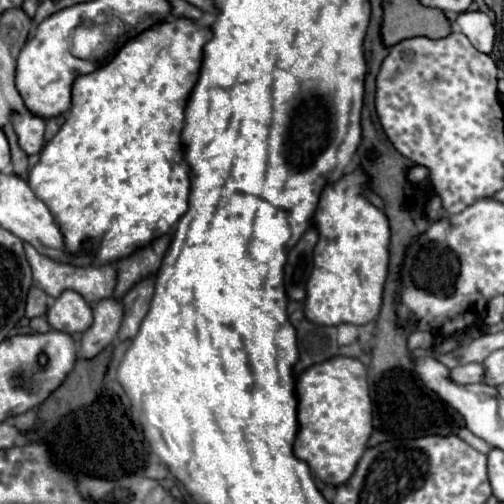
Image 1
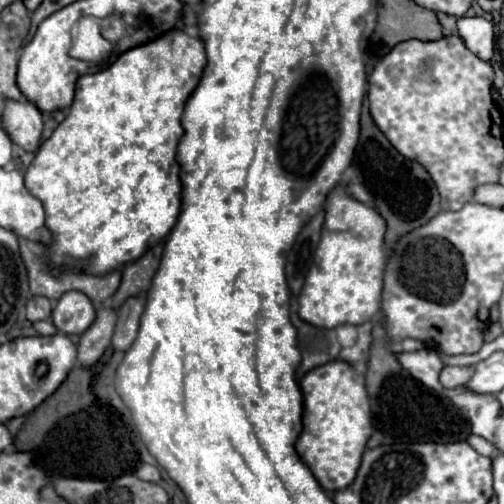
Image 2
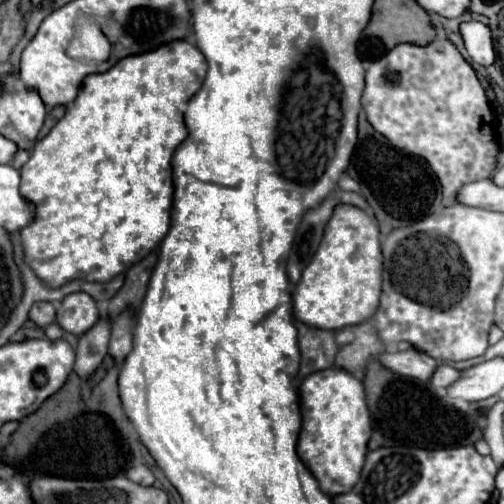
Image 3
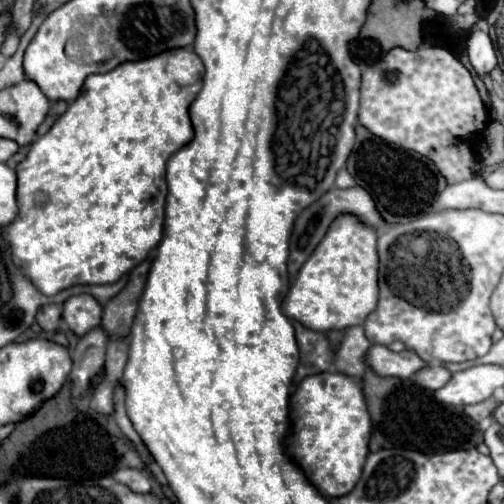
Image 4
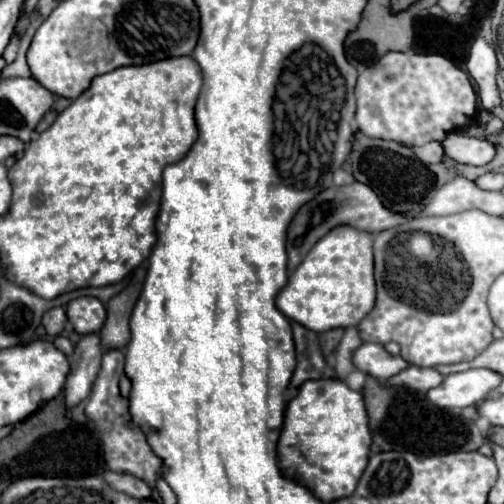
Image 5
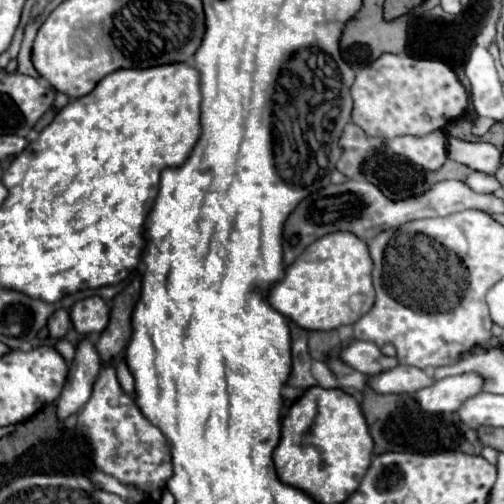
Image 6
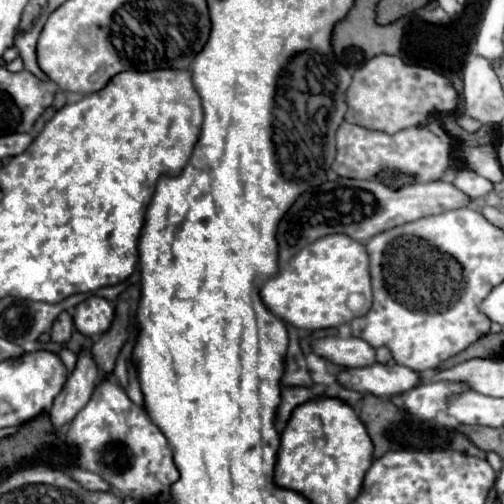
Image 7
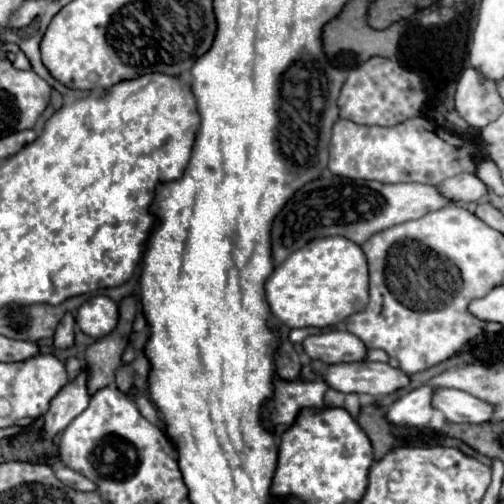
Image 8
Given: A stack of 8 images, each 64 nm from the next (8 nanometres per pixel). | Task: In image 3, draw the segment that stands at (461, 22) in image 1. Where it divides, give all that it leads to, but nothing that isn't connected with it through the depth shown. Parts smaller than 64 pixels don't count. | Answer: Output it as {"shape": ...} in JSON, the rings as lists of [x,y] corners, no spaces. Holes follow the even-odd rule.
{"shape":[[[466,22],[460,24],[460,34],[466,46],[466,52],[476,66],[492,66],[496,60],[494,54],[494,44],[492,44],[492,34],[490,28],[482,22]]]}

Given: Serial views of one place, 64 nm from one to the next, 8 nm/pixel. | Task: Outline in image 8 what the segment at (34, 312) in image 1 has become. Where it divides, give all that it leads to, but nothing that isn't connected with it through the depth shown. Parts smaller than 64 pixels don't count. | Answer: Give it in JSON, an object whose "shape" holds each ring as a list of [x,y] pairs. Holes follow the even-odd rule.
{"shape":[[[66,314],[56,328],[56,334],[54,334],[54,346],[56,348],[70,348],[74,344],[74,326],[76,326],[74,316]]]}

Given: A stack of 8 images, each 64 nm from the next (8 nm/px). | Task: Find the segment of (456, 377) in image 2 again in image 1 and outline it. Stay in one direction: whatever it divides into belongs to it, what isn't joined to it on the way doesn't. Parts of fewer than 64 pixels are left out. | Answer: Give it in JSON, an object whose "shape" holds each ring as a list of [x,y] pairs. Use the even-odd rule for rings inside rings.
{"shape":[[[464,364],[464,366],[456,366],[450,370],[448,376],[452,382],[456,384],[472,384],[472,382],[480,382],[484,378],[484,368],[482,364]]]}

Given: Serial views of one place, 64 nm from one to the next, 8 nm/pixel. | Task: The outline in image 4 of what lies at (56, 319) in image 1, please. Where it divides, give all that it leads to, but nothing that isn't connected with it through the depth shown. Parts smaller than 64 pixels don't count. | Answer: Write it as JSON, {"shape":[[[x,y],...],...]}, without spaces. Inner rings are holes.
{"shape":[[[80,294],[72,296],[64,302],[64,312],[62,318],[70,326],[70,330],[78,336],[90,332],[92,328],[100,326],[102,320],[102,306],[98,300],[90,294]]]}

